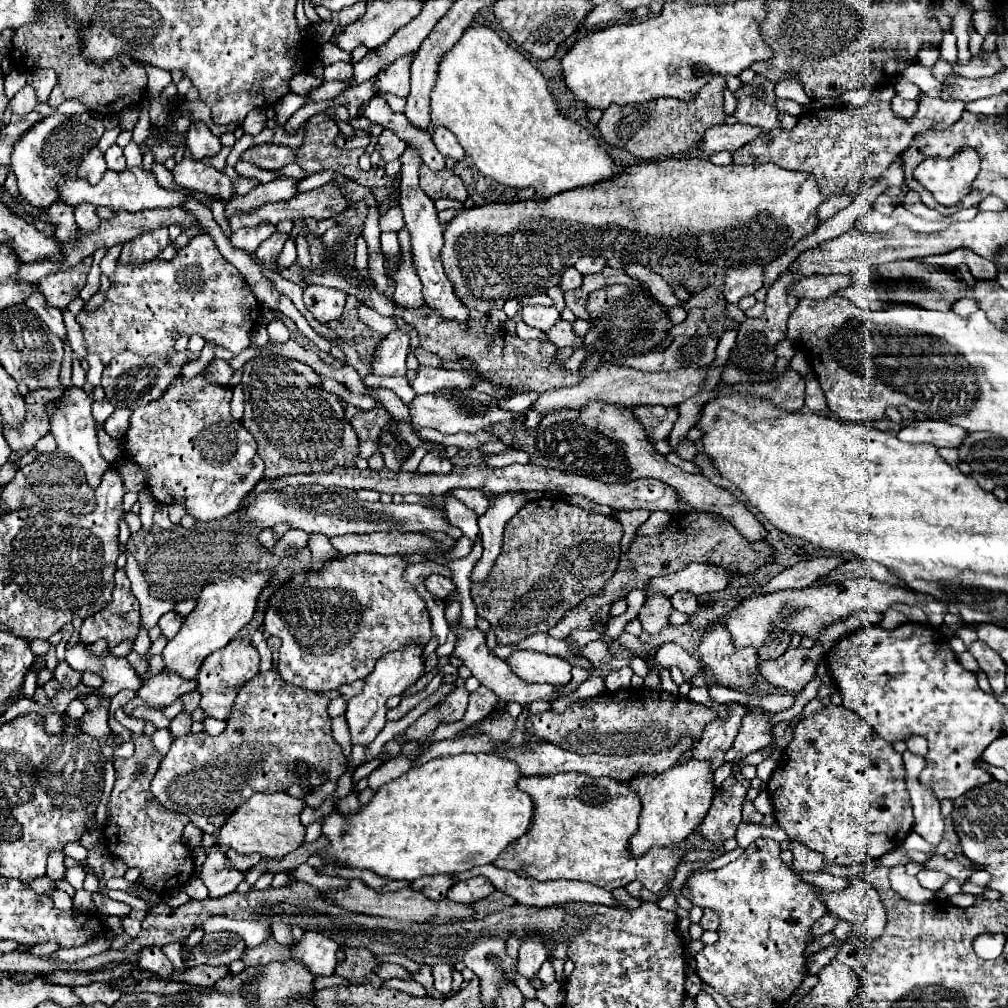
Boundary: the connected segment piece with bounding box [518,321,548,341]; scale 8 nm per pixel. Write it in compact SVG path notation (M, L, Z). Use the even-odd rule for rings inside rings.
M522 321L518 323L518 337L522 337L522 339L546 339L548 341L548 337L546 337L546 333L542 333L542 331L538 331L538 329L530 329L528 325L522 325Z

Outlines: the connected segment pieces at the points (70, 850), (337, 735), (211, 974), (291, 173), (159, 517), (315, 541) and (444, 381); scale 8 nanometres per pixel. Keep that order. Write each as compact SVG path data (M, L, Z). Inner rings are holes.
M76 841L76 843L68 843L68 845L64 847L64 855L66 855L66 857L74 857L74 859L78 859L78 861L86 861L88 851Z
M344 715L332 719L332 736L335 742L340 746L346 758L346 765L348 765L351 760L353 745Z
M198 965L192 971L178 971L174 969L174 973L170 975L172 981L178 983L192 983L192 985L200 985L200 987L210 987L214 985L220 977L224 977L228 973L228 967L208 967L208 965ZM206 983L206 985L204 985Z
M290 163L280 169L280 171L276 171L276 173L280 173L280 176L293 177L297 180L304 179L308 176L297 163Z
M161 505L157 508L153 520L155 525L158 525L163 529L173 529L175 527L168 517L167 505Z
M312 537L310 539L310 551L312 551L312 563L314 563L312 567L316 567L316 571L322 567L320 565L322 561L332 561L336 557L342 557L340 553L336 553L332 549L332 545L328 543L326 537Z
M420 367L416 379L410 383L412 389L418 395L424 393L436 393L442 389L472 389L476 379L480 379L476 373L468 371L446 371L446 369L434 369L434 367Z

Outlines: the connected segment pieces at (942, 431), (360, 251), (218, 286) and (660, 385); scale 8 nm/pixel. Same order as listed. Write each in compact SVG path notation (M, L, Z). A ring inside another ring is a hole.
M926 419L926 421L914 421L912 425L900 429L896 437L908 443L932 443L936 447L960 447L966 439L966 431L946 421Z
M362 233L358 235L358 241L356 241L354 261L356 261L356 265L360 265L360 269L364 269L364 261L368 261L368 247L366 247L366 241L364 241Z
M208 235L194 237L188 247L180 249L172 261L146 261L146 263L122 263L116 261L116 271L110 275L110 289L106 293L104 303L96 311L80 311L76 315L78 325L82 325L86 351L100 357L104 365L112 361L114 355L122 351L132 351L140 355L160 353L168 355L174 351L174 341L180 333L200 335L206 341L214 341L230 351L244 351L252 343L252 331L258 323L258 301L242 275L234 265L230 265L214 241Z
M602 363L600 367L594 369L592 375L580 379L580 383L576 383L574 387L560 387L556 391L542 393L540 399L534 403L534 407L542 415L548 411L554 411L554 409L562 409L562 407L578 409L578 407L584 407L588 401L608 401L608 403L616 403L620 407L636 407L636 405L678 407L682 401L690 399L692 395L696 395L702 389L706 371L708 371L708 367L676 369L676 371L668 371L668 373L640 373L636 369Z

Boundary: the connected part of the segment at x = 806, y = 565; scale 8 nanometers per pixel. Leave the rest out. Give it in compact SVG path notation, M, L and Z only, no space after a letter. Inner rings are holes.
M814 557L808 561L800 561L788 569L784 569L774 579L770 579L770 583L764 587L762 593L810 587L816 579L828 575L830 571L840 567L842 563L844 563L844 557Z

